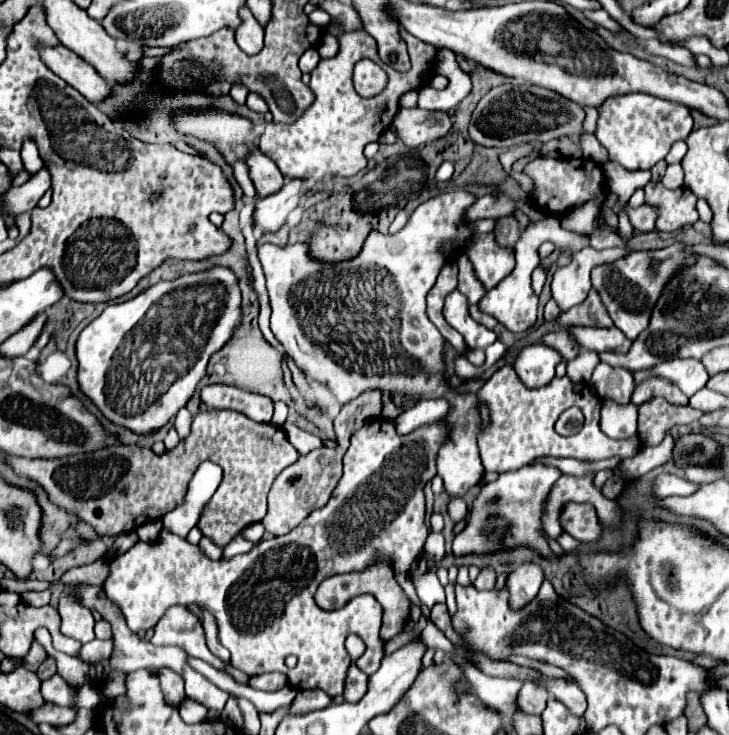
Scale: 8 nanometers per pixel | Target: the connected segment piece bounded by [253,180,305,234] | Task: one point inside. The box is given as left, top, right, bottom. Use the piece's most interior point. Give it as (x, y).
(270, 214)

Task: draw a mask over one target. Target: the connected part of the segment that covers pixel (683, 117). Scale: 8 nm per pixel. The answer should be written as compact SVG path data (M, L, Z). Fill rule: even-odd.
M643 92L611 96L597 106L597 112L595 136L609 152L609 160L625 170L651 170L659 160L665 160L673 142L685 140L693 130L693 118L687 106Z

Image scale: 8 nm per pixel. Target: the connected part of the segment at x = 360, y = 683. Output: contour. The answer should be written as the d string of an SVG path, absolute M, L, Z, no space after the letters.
M351 664L345 680L345 692L343 698L347 702L359 702L363 698L363 692L367 690L367 674L363 674L355 664Z

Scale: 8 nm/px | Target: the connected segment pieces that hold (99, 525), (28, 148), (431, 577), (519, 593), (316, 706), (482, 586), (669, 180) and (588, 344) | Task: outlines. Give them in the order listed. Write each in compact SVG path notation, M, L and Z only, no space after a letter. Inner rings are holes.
M207 410L207 412L197 414L193 418L191 432L185 439L185 444L179 444L173 450L165 450L165 454L161 456L155 454L151 448L137 446L137 444L115 444L115 446L105 446L95 452L69 454L63 458L33 458L31 460L31 458L21 458L13 454L3 456L5 464L13 468L17 476L39 484L55 506L65 508L67 514L75 514L79 520L91 524L99 536L107 536L107 534L117 536L123 532L131 532L149 520L159 520L165 512L181 504L189 478L193 476L201 460L213 460L215 464L223 468L223 482L217 488L215 496L205 505L196 526L203 536L210 538L219 546L229 544L229 540L235 534L243 532L243 528L255 522L261 522L265 518L267 494L269 494L271 484L297 458L299 458L297 450L289 444L281 428L277 428L275 424L255 422L235 410Z
M25 142L25 144L23 144L21 158L23 158L27 170L33 170L33 162L35 162L35 170L41 170L41 168L43 168L43 160L39 158L39 152L37 152L35 144L31 144L31 142Z
M425 574L425 576L421 576L421 578L417 578L417 580L413 580L413 584L417 586L417 596L431 608L433 604L437 604L437 602L445 602L445 590L443 590L443 586L439 584L439 580L437 580L437 576L435 574Z
M521 564L507 576L509 590L509 608L521 610L531 600L537 598L537 592L543 584L543 570L537 564Z
M299 690L297 698L289 706L291 714L309 714L325 708L325 692L323 690Z
M483 568L479 578L473 582L473 586L477 590L493 590L493 586L495 586L495 572L491 568Z
M669 164L667 166L667 174L663 176L663 186L665 188L679 188L683 186L683 168L681 164Z
M569 328L575 340L585 350L595 352L627 352L631 348L631 340L623 336L617 328Z

